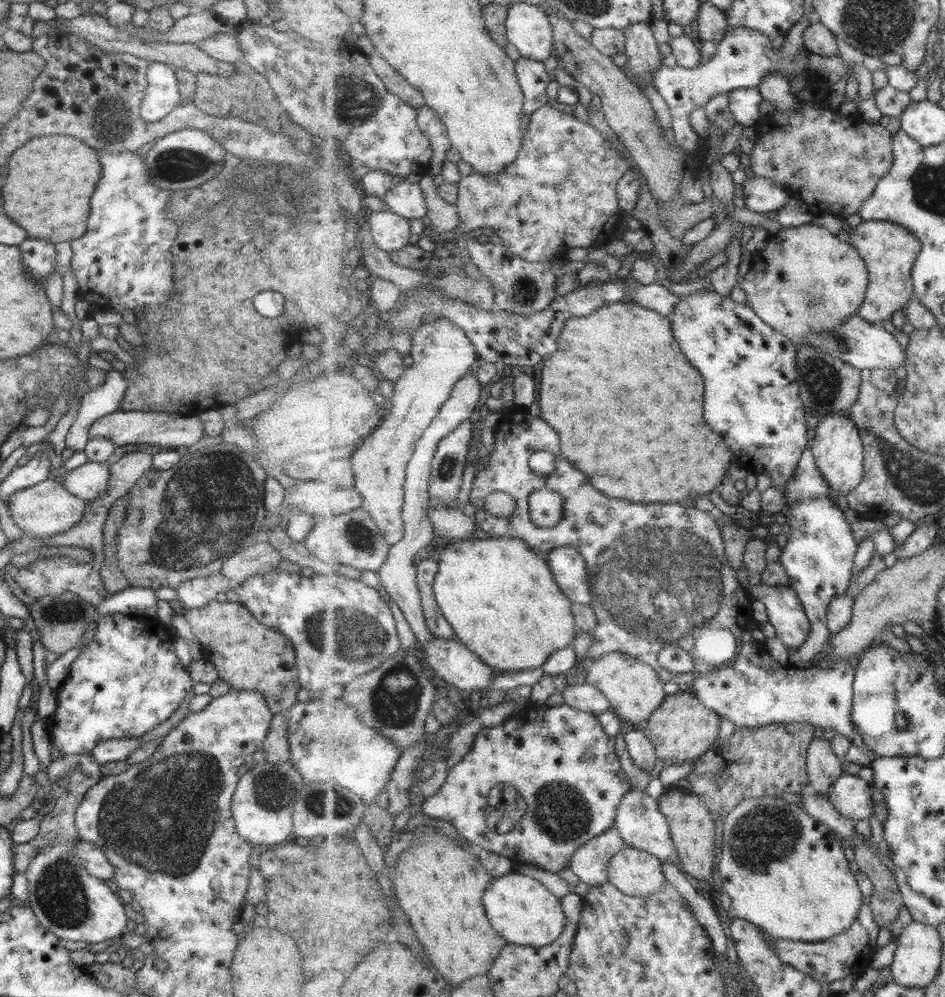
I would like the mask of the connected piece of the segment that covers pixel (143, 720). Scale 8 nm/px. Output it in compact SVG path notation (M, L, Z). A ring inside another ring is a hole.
M118 612L97 616L91 640L81 645L79 654L70 664L67 678L55 691L56 707L51 715L51 732L48 732L51 749L61 755L88 754L102 740L139 738L167 720L194 684L173 652L172 641L172 635L155 617L152 620L149 616L130 616Z

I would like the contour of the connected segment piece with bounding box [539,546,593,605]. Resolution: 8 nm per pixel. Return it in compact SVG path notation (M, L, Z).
M561 546L541 554L550 564L557 584L572 600L584 605L590 605L593 600L591 594L591 578L587 570L586 558L573 547Z

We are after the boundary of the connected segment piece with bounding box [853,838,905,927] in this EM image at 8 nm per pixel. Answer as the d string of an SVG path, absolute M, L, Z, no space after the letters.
M859 838L853 845L859 871L863 872L873 885L873 892L869 898L875 920L879 926L889 927L897 920L901 908L905 906L898 882L891 869L885 866L881 855L879 856L869 845L861 843Z

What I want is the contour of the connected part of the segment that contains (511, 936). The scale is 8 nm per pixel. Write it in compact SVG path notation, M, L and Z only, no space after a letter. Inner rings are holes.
M517 872L494 877L483 900L493 928L508 942L546 947L561 938L566 930L562 901L535 877Z

